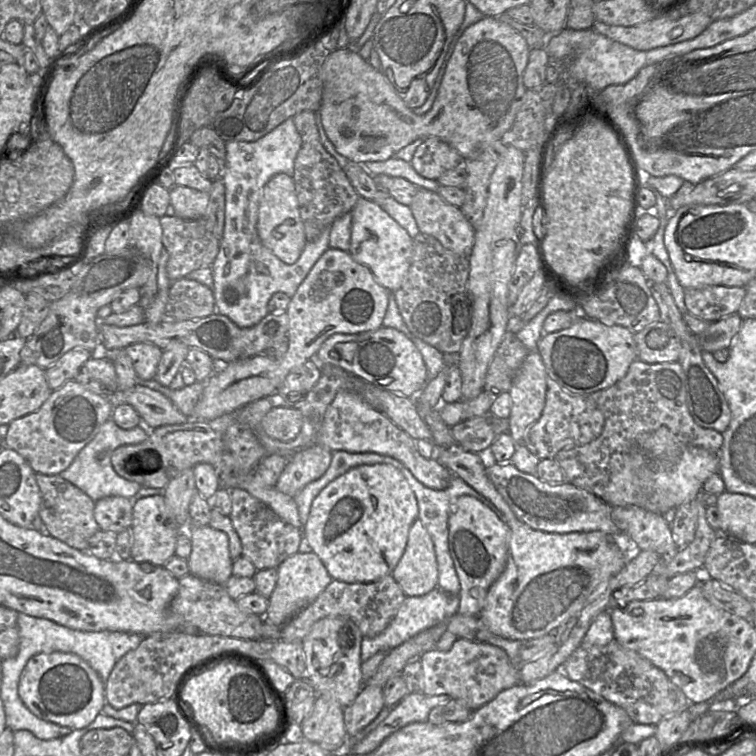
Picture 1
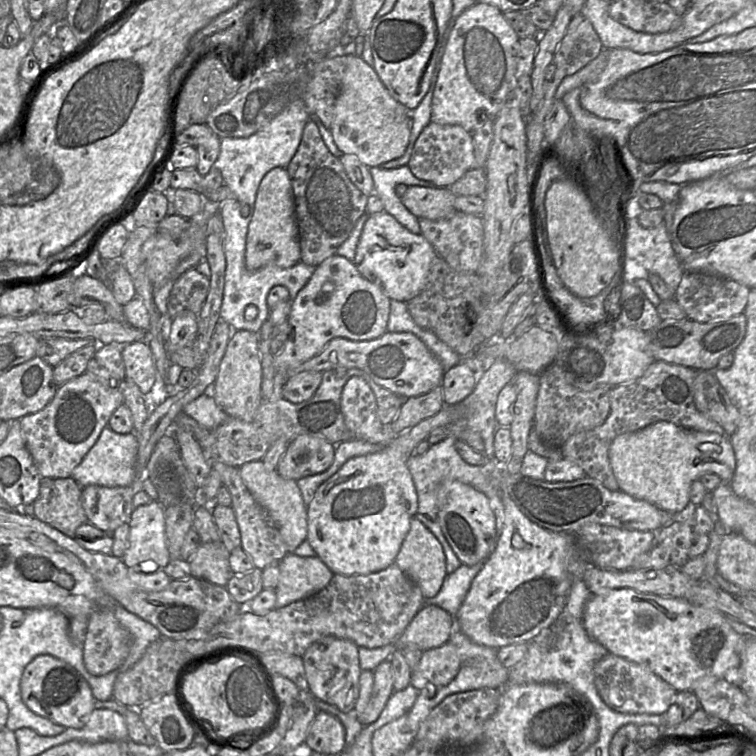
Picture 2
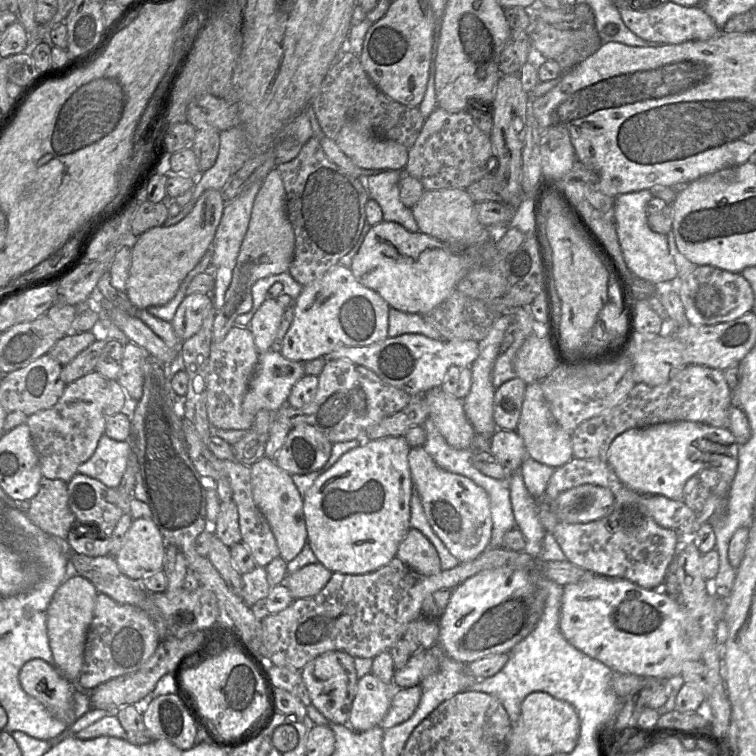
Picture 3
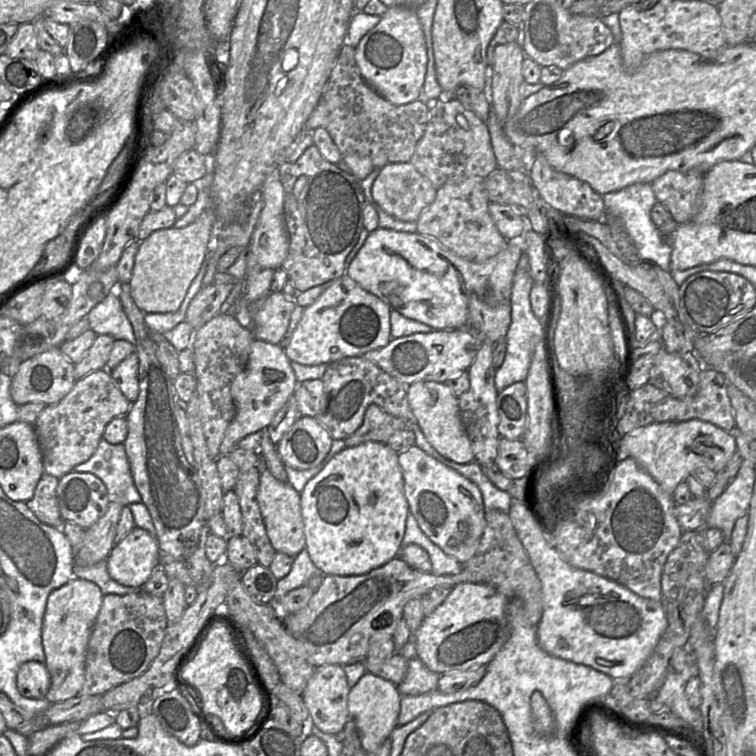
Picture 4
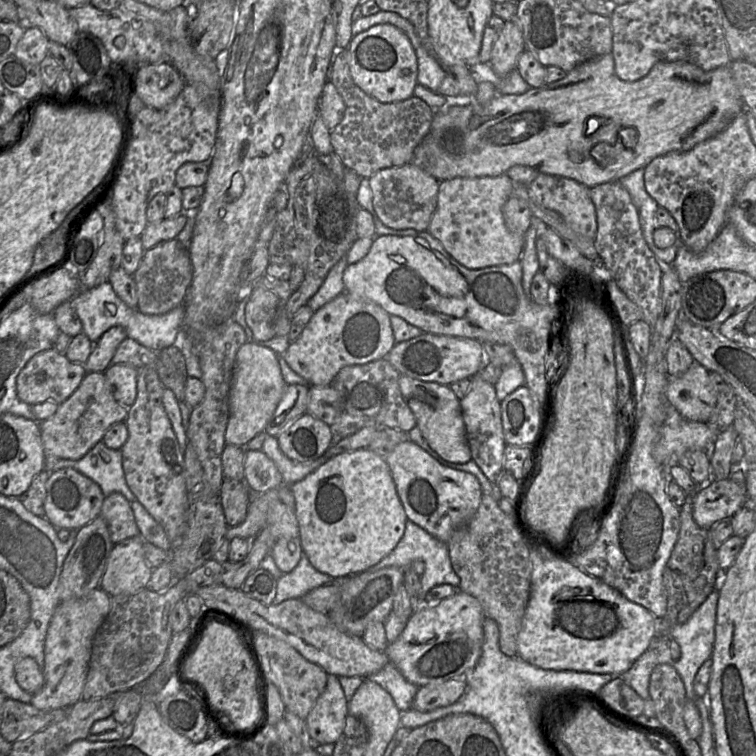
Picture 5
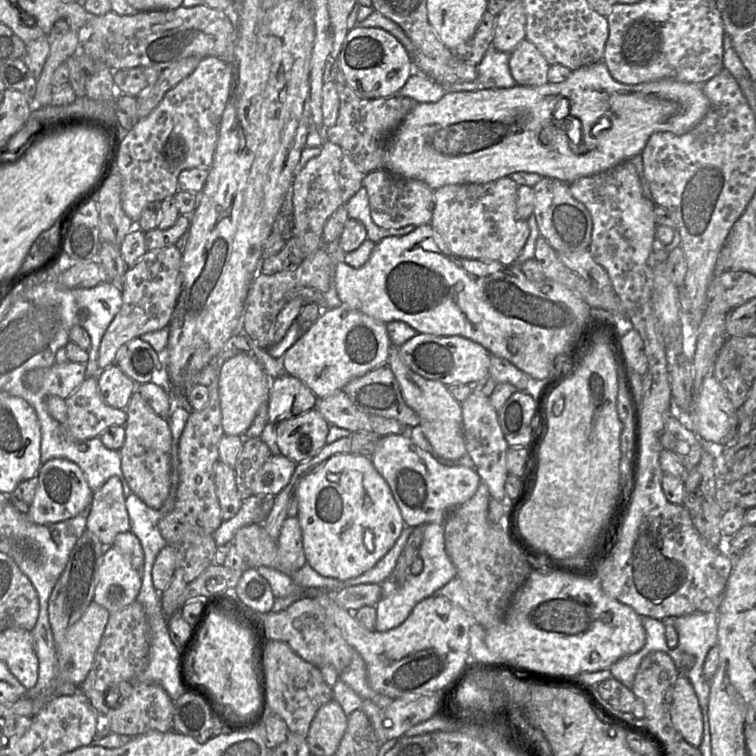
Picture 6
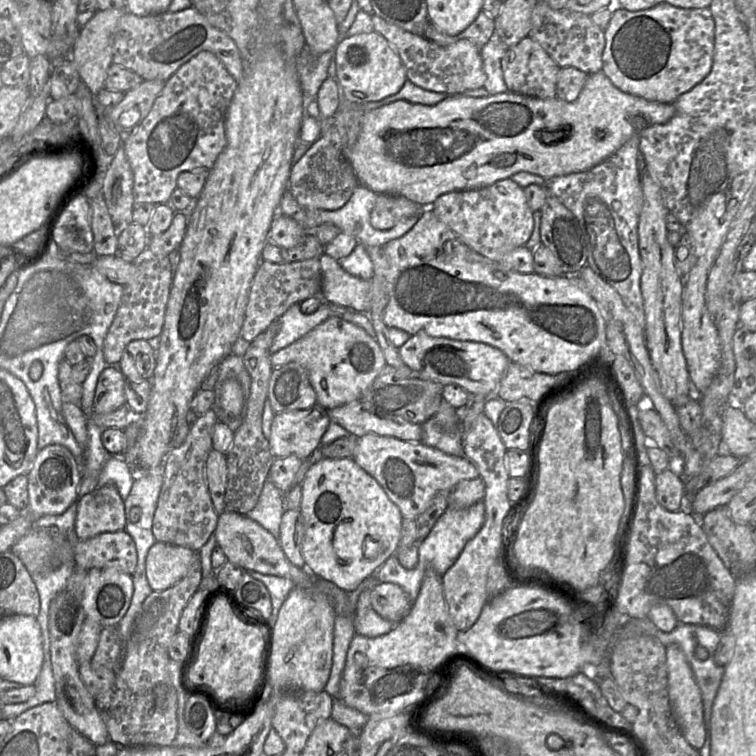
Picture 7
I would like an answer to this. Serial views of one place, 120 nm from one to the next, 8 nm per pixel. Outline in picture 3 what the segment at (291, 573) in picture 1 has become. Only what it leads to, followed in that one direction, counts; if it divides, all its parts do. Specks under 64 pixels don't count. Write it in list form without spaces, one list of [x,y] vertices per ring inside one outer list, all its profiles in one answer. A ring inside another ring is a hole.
[[[316,562],[287,574],[283,583],[289,589],[294,600],[308,598],[318,594],[326,586],[332,573],[323,564]]]

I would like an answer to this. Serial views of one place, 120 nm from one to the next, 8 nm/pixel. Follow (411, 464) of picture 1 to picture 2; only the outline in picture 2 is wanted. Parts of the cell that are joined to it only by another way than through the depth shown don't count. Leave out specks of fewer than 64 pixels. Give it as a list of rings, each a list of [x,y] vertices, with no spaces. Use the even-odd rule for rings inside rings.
[[[353,376],[345,383],[341,410],[347,428],[356,439],[386,445],[399,435],[390,424],[379,420],[374,393],[361,377]]]

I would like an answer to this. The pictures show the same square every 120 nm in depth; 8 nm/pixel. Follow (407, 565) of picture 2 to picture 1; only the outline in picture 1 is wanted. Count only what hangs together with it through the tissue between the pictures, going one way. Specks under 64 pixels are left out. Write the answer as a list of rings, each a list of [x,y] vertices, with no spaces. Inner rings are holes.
[[[419,519],[410,528],[405,551],[392,575],[406,596],[423,596],[438,587],[434,542]]]

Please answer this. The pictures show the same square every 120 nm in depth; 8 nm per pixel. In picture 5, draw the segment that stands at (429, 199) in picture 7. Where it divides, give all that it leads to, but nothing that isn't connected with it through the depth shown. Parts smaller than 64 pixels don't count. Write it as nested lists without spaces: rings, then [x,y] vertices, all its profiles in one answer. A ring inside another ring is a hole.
[[[612,53],[599,56],[577,65],[559,81],[544,84],[539,88],[530,88],[525,93],[519,95],[498,93],[487,103],[487,105],[484,105],[484,107],[477,106],[477,103],[472,103],[472,106],[474,114],[468,132],[466,132],[458,142],[451,143],[449,141],[444,141],[429,133],[414,152],[412,162],[438,181],[450,180],[457,177],[497,177],[505,174],[508,169],[515,165],[523,165],[532,167],[539,173],[570,178],[588,188],[592,188],[599,184],[619,181],[620,178],[630,174],[634,170],[640,168],[644,169],[656,157],[672,152],[687,152],[692,150],[699,143],[722,132],[741,112],[745,111],[744,102],[733,79],[729,65],[711,71],[705,71],[693,64],[683,61],[658,62],[642,79],[634,82],[625,82],[619,79],[615,73]],[[590,117],[597,118],[594,121],[596,129],[594,133],[589,133],[587,131],[587,120]]]

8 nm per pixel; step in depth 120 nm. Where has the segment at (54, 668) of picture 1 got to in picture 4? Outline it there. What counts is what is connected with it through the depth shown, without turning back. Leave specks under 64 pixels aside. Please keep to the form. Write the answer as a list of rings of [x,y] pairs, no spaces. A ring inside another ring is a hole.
[[[31,660],[19,667],[17,689],[22,696],[43,699],[49,691],[50,684],[50,675],[44,663]]]

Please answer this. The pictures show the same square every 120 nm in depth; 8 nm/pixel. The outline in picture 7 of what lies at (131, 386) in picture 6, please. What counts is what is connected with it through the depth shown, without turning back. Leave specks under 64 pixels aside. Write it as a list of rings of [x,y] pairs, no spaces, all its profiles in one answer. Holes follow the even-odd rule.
[[[108,365],[98,378],[92,412],[108,414],[124,405],[125,376],[118,369],[118,365]]]

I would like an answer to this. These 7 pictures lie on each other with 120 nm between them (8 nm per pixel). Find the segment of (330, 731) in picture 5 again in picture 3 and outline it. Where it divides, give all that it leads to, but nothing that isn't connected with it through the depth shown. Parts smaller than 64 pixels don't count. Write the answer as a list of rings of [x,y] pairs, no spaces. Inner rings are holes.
[[[327,651],[308,662],[301,670],[301,677],[309,693],[311,704],[330,722],[348,724],[359,680],[354,658],[343,651]]]

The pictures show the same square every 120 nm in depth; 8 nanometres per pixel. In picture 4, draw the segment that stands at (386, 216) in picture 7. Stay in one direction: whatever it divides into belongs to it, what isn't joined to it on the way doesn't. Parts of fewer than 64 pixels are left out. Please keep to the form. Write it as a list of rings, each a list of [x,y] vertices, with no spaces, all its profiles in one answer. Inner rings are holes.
[[[412,163],[388,164],[379,170],[372,186],[372,196],[387,214],[405,222],[417,222],[424,209],[431,205],[437,194],[437,188],[421,175]]]

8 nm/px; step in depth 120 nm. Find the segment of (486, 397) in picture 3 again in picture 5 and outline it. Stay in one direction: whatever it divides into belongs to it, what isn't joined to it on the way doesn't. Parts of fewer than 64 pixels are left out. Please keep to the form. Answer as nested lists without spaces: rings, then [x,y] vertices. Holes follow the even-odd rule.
[[[480,374],[471,379],[467,394],[460,400],[462,417],[472,460],[478,465],[488,480],[497,485],[497,478],[503,470],[506,442],[503,434],[500,402],[497,399],[495,386],[484,381]]]

